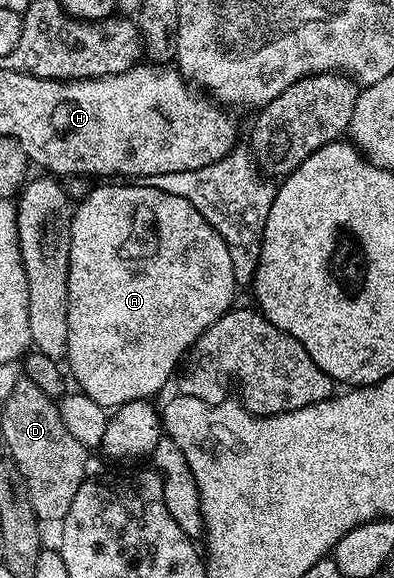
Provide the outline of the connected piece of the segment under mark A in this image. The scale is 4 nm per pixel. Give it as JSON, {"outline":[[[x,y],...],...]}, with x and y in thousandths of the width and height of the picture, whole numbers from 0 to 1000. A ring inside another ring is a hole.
{"outline":[[[254,317],[246,327],[234,327],[213,341],[206,355],[190,356],[183,370],[183,391],[178,393],[178,462],[173,464],[173,609],[168,626],[183,637],[183,652],[195,659],[201,678],[216,680],[239,697],[249,697],[261,708],[292,709],[299,701],[317,701],[332,694],[371,694],[393,689],[393,680],[424,663],[439,657],[462,619],[487,602],[487,595],[541,562],[543,557],[591,533],[604,505],[604,495],[594,483],[594,455],[584,455],[584,434],[523,386],[523,379],[472,344],[452,337],[431,337],[411,330],[386,317]]]}

